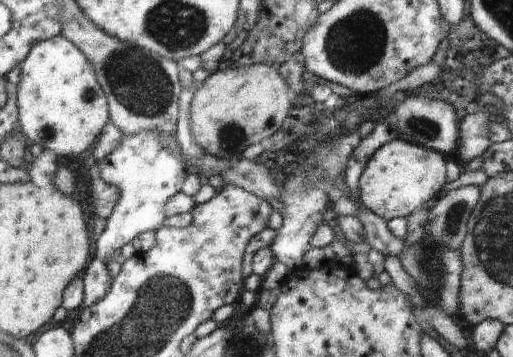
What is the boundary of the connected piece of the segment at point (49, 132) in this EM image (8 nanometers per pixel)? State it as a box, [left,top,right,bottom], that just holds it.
[16,35,109,157]

